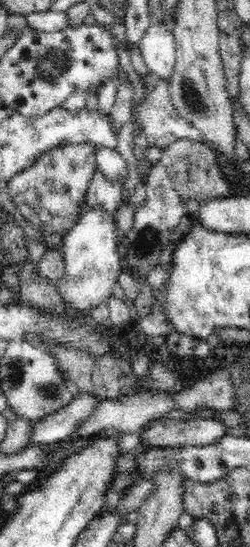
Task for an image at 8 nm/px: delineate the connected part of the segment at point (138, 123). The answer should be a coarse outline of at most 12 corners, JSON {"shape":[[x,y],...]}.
{"shape":[[147,74],[131,121],[164,151],[181,138],[206,142],[177,113],[169,81]]}

